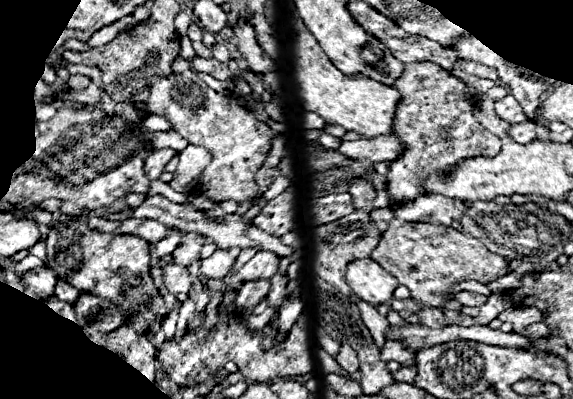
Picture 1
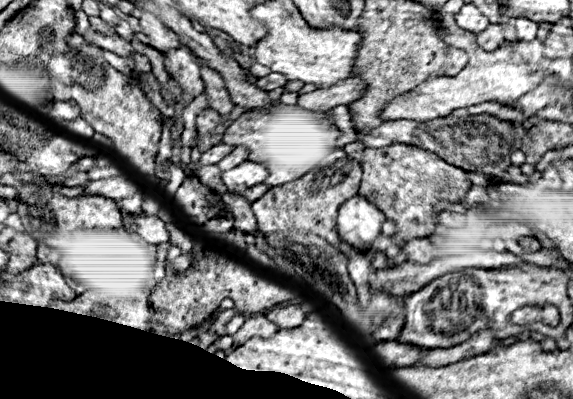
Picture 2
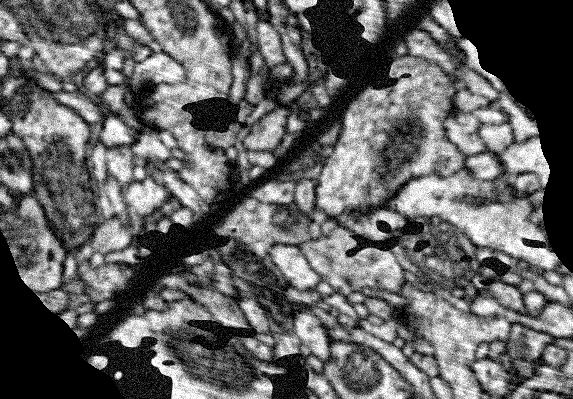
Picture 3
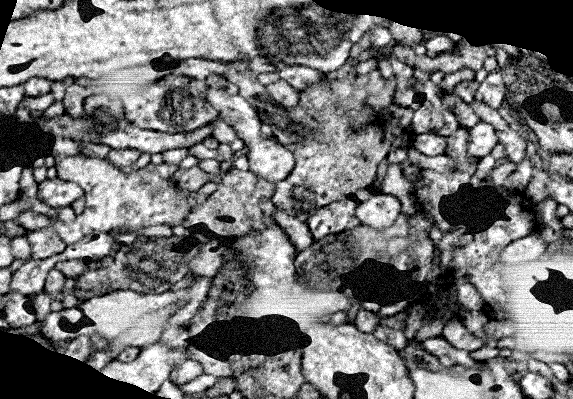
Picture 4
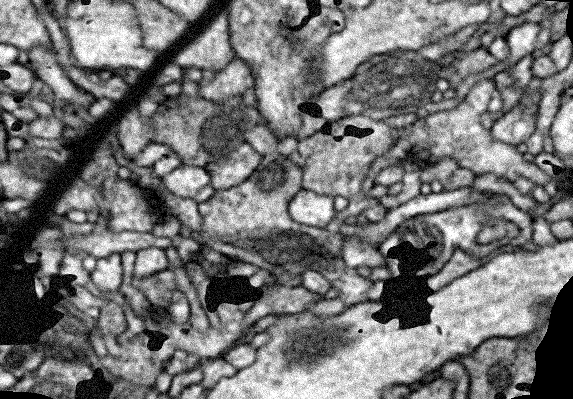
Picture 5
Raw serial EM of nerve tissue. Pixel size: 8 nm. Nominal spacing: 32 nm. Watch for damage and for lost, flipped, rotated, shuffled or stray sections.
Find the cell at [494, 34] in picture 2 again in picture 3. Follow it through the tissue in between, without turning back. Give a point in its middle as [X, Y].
[483, 166]

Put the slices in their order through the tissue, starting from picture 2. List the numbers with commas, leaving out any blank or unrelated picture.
2, 1, 5, 3, 4

